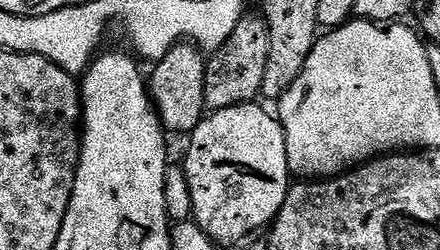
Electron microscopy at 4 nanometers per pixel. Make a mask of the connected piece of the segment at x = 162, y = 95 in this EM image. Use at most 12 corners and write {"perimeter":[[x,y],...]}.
{"perimeter":[[182,41],[154,64],[149,98],[168,132],[205,117],[207,59]]}

